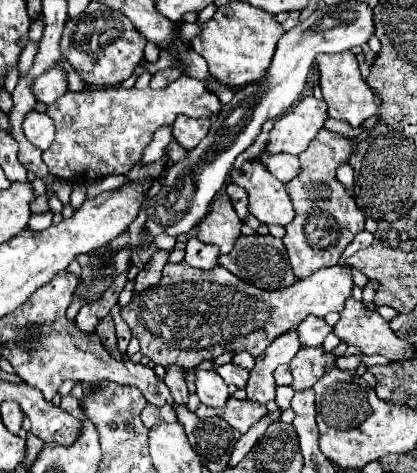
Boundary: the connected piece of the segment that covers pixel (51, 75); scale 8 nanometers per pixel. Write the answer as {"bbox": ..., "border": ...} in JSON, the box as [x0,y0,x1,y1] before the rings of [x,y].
{"bbox":[30,67,66,103],"border":[[[54,67],[48,69],[46,73],[38,75],[32,85],[30,85],[34,97],[42,103],[52,103],[54,99],[58,99],[62,93],[66,93],[66,73],[62,71],[62,67]]]}

